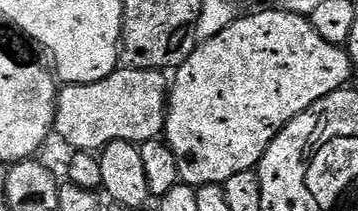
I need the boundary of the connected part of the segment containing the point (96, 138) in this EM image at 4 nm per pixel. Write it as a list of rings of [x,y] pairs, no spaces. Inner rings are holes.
[[[116,68],[105,80],[93,84],[67,84],[60,89],[59,101],[55,103],[55,130],[69,145],[72,151],[102,151],[103,147],[117,140],[142,144],[158,139],[167,125],[167,100],[169,78],[162,70],[132,70]]]

